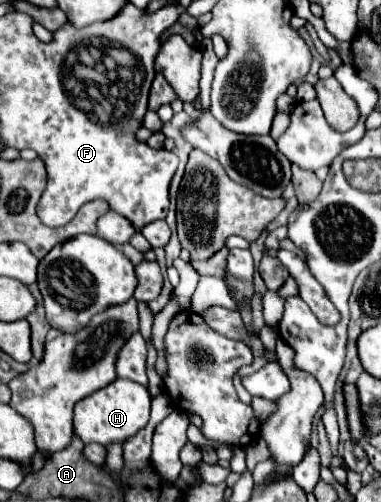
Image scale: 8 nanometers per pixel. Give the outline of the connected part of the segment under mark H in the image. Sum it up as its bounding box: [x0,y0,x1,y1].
[74,379,150,443]

